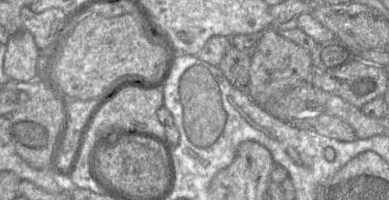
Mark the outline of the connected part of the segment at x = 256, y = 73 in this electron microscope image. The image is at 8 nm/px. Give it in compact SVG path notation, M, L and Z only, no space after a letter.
M267 28L251 57L248 94L259 106L276 92L289 89L310 80L313 73L311 54L300 45L278 34L275 28Z

